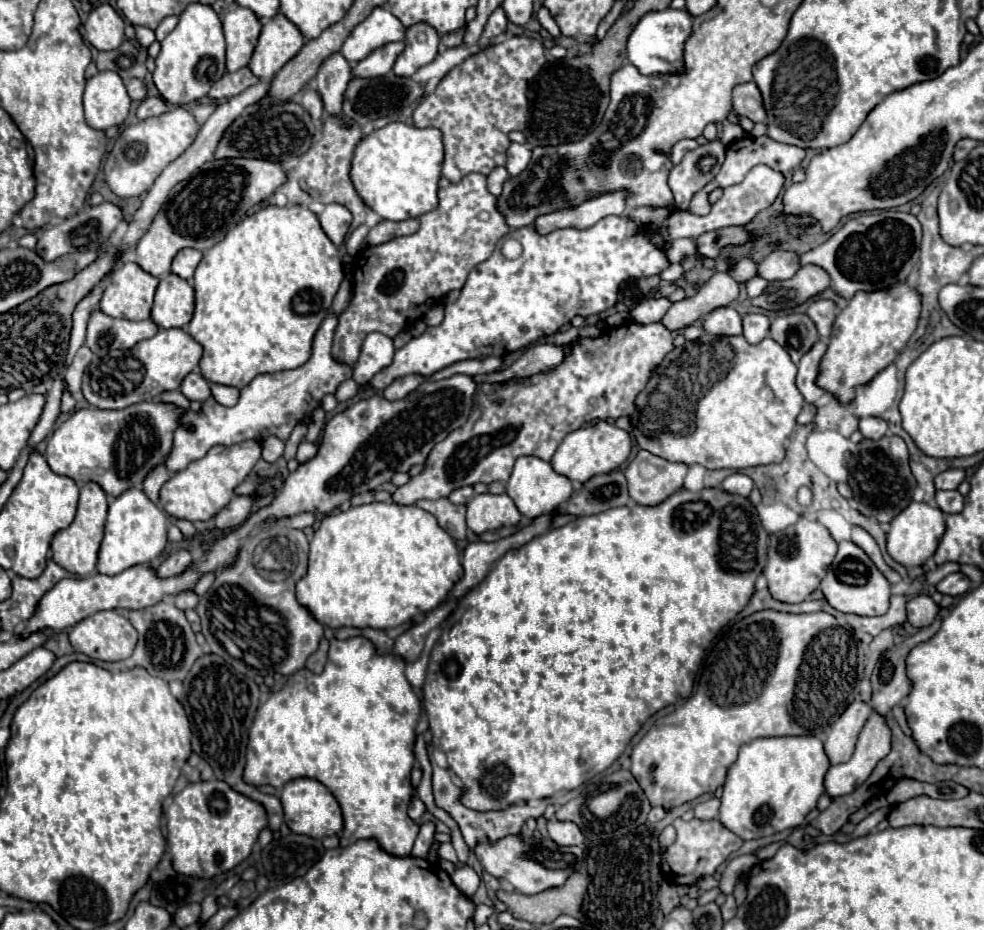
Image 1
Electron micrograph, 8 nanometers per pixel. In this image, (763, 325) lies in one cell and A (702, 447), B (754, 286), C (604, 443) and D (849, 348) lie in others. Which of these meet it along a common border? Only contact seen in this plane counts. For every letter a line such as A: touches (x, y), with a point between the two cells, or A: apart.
A: touches (752, 343)
B: apart
C: apart
D: apart

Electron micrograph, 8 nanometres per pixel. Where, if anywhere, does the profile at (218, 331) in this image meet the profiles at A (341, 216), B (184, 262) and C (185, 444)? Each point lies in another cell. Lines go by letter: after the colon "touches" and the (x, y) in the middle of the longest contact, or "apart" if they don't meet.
A: touches (328, 237)
B: touches (196, 267)
C: touches (296, 367)

